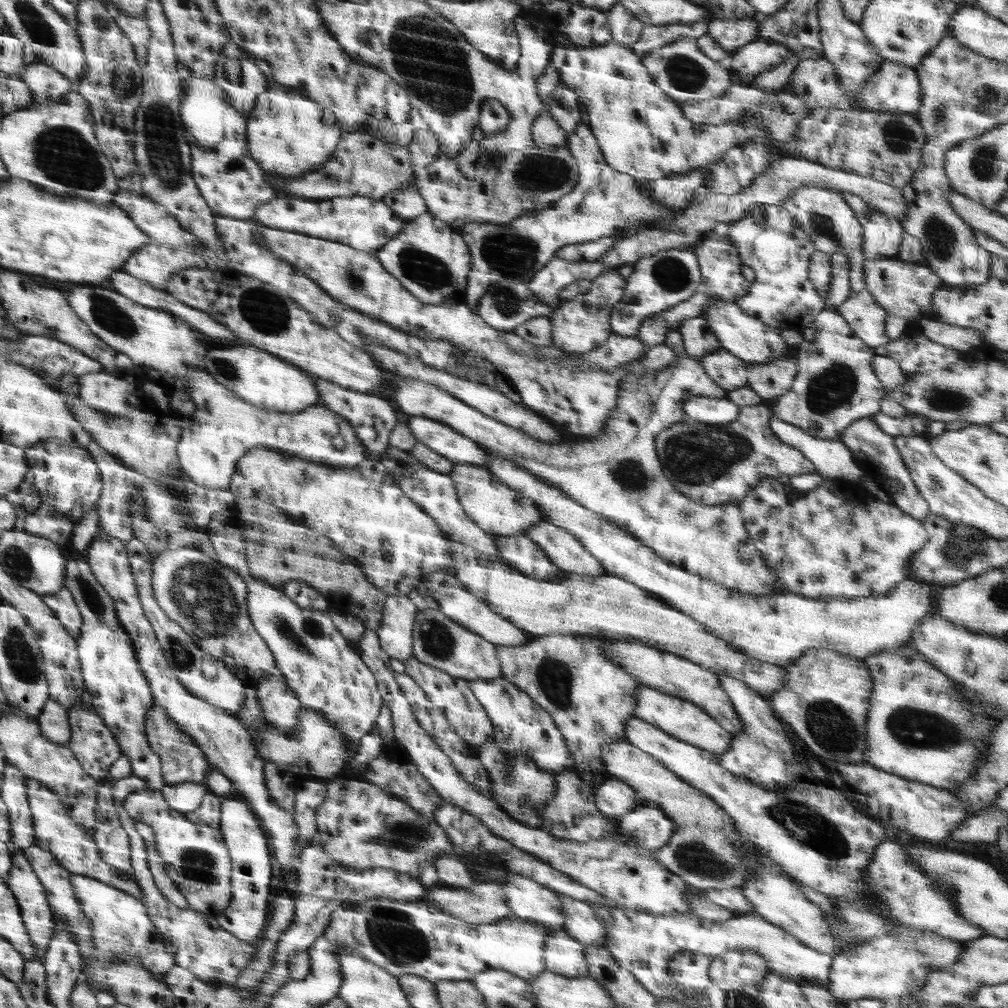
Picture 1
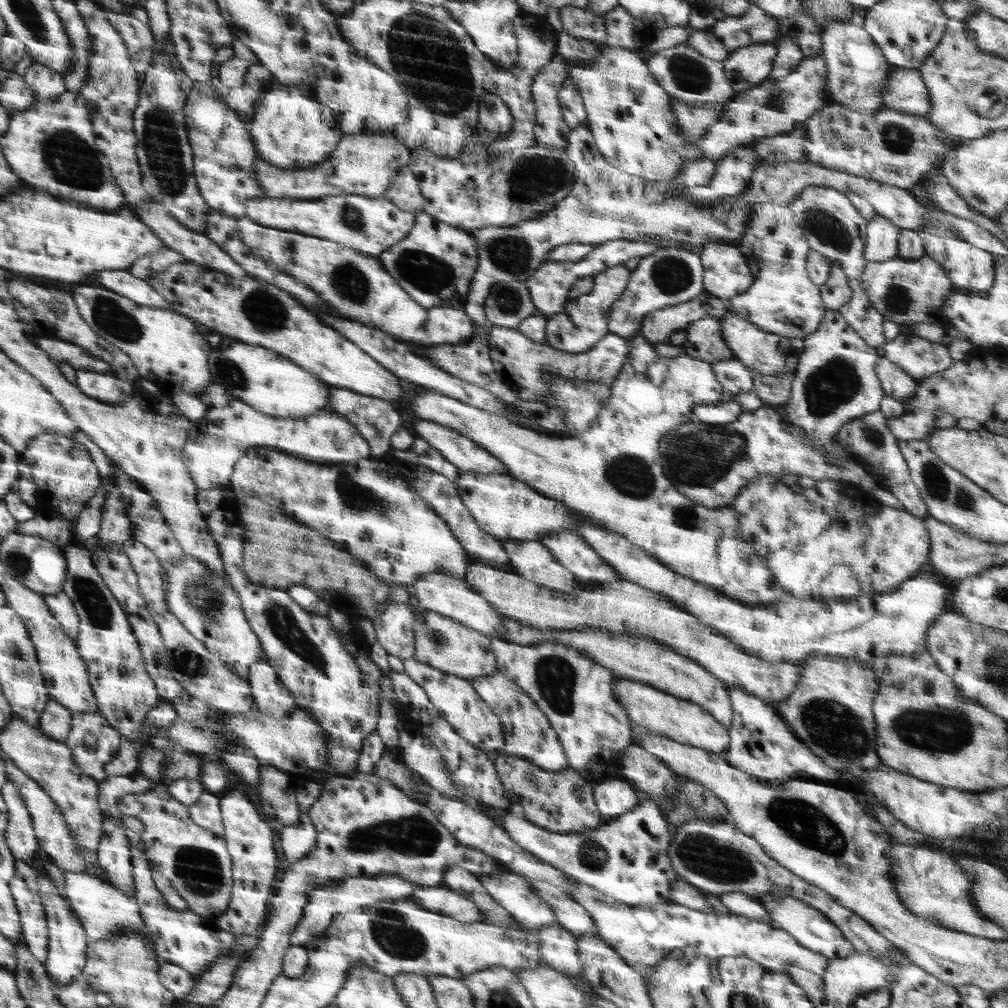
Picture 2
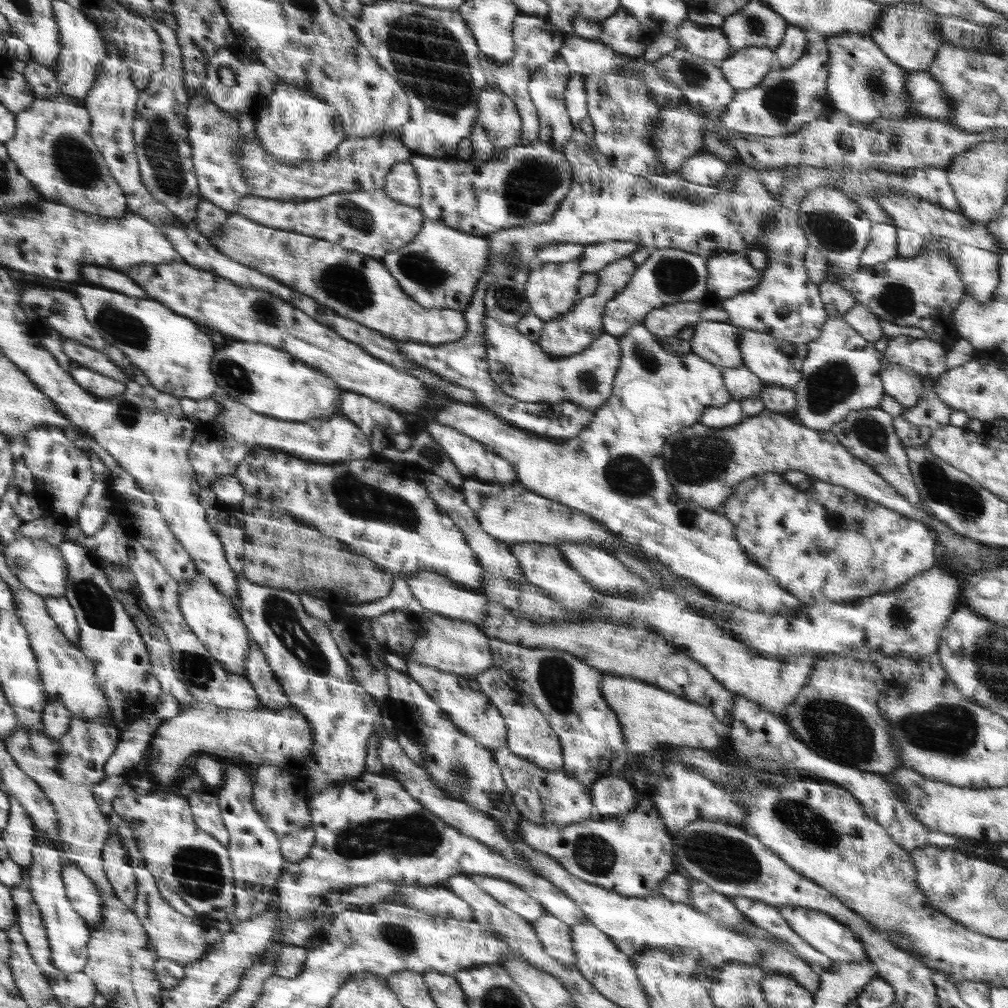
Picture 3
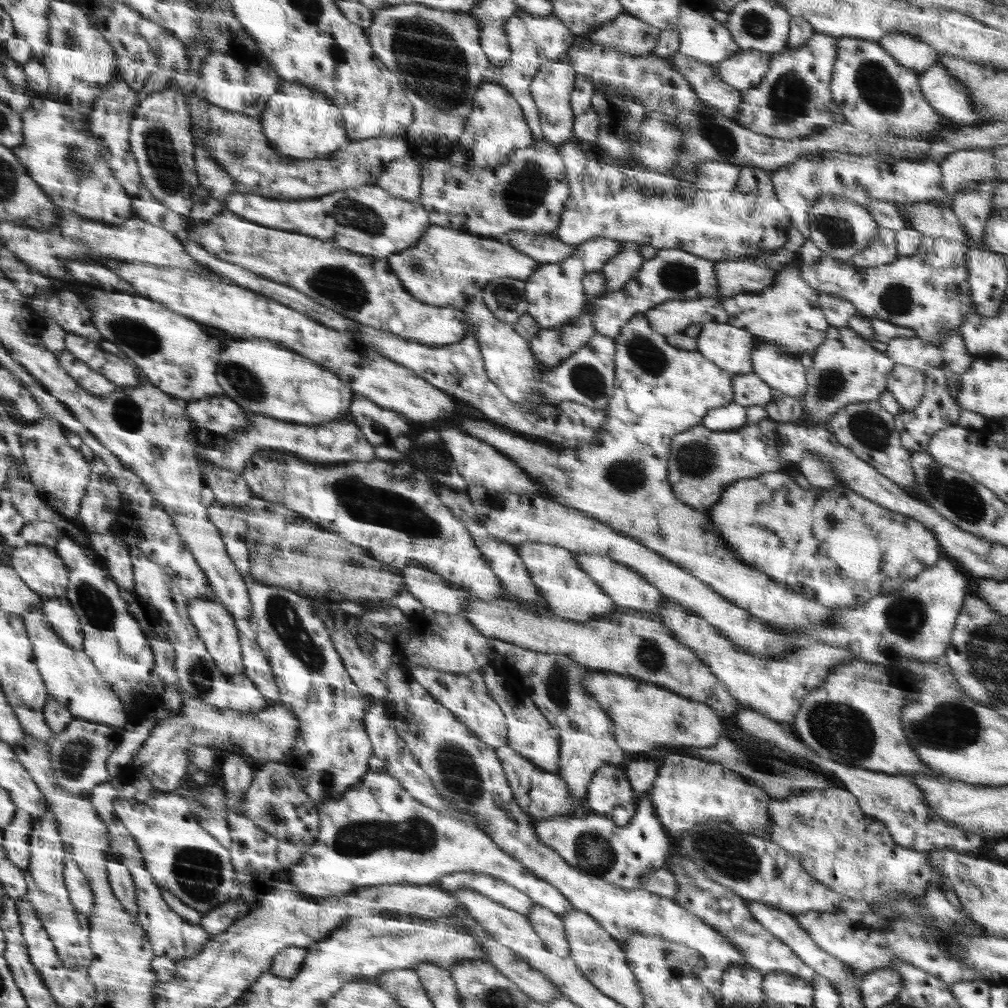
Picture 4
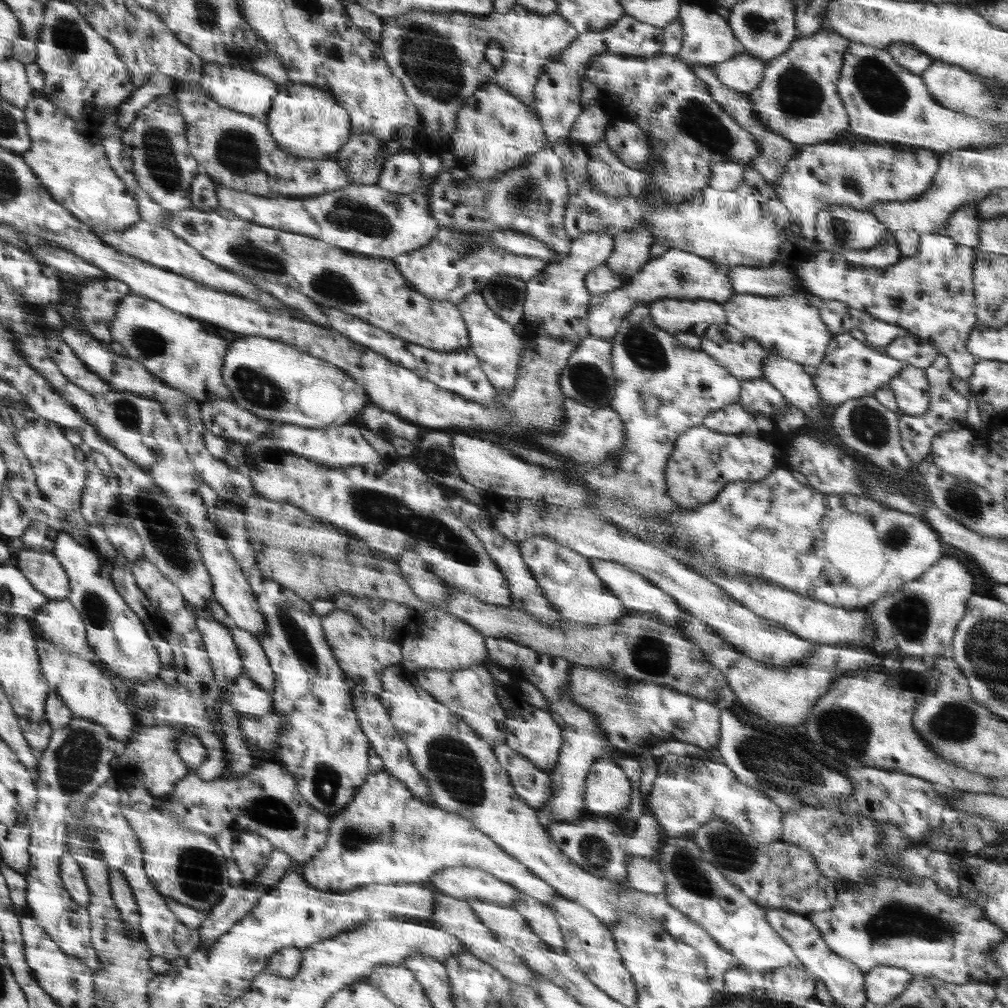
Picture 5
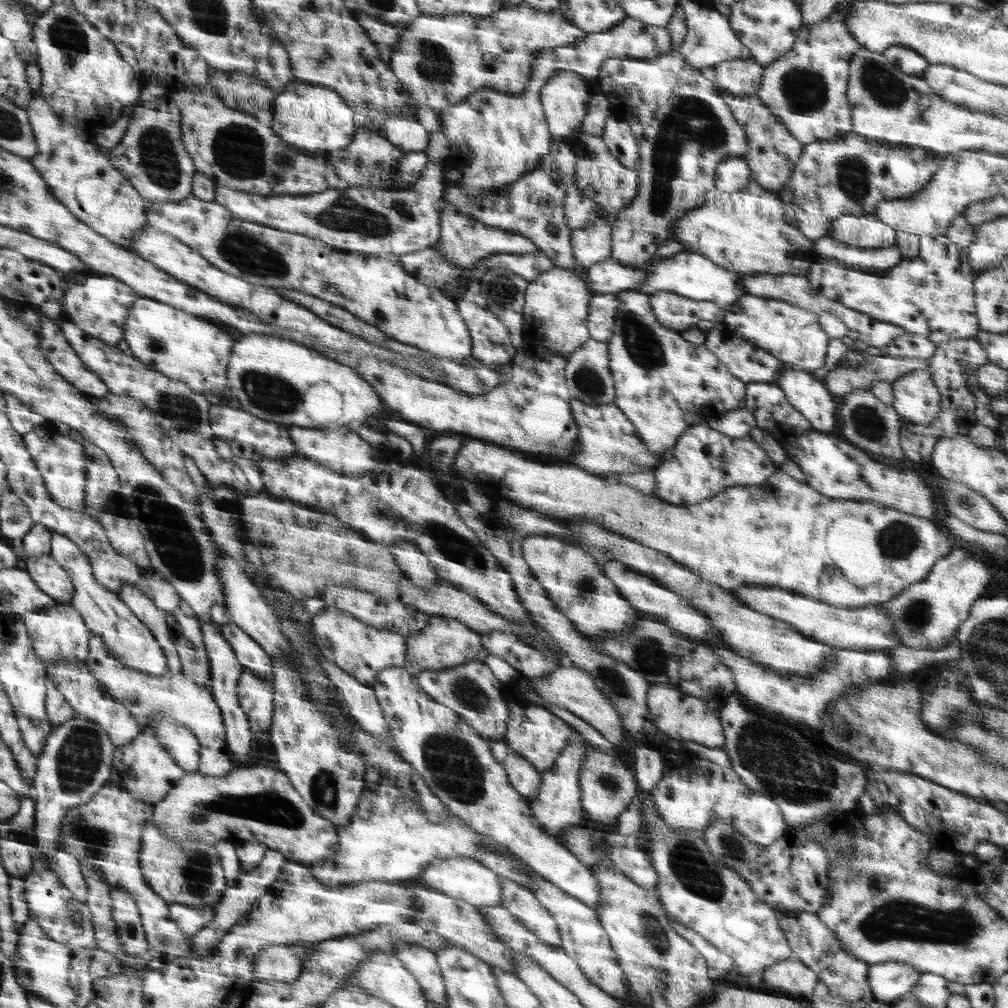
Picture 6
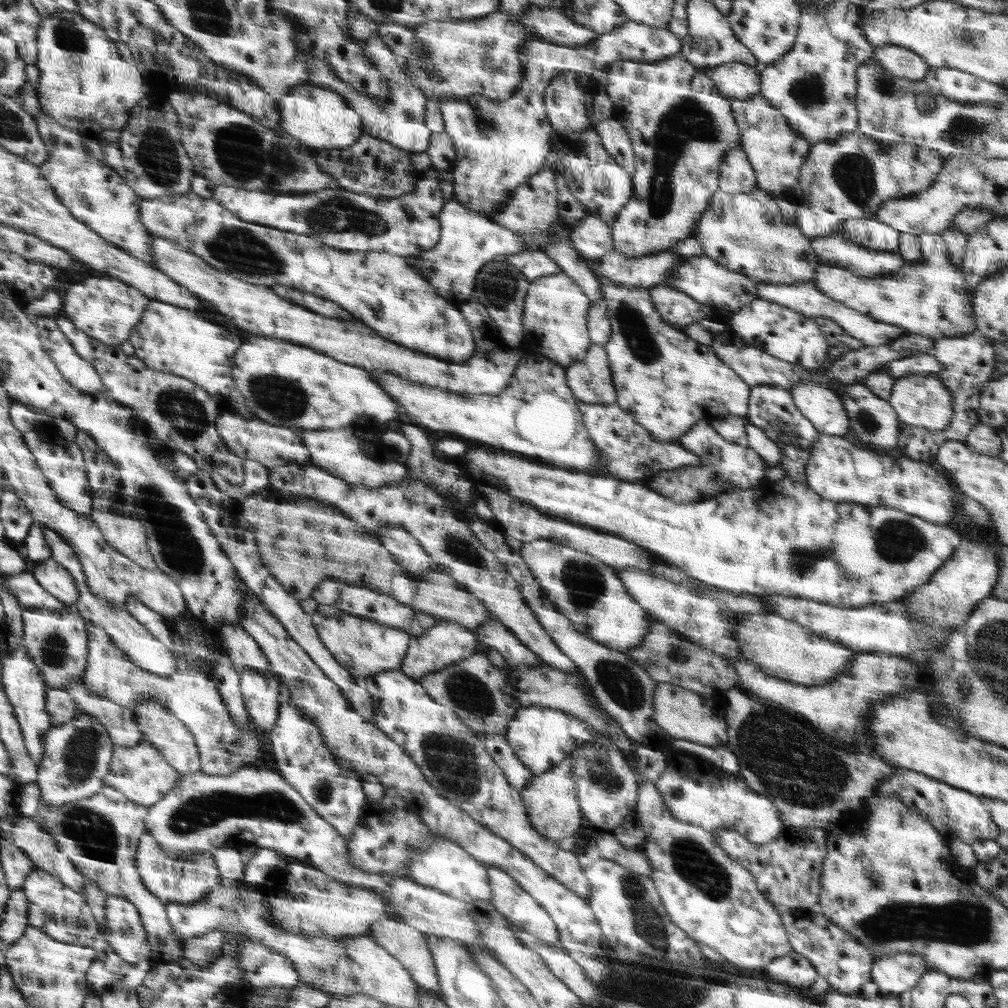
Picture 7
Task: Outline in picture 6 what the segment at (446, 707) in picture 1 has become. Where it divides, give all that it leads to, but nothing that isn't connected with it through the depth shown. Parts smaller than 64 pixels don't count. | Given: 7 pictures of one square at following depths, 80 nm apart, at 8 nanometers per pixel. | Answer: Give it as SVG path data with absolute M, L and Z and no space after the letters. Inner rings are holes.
M473 660L465 662L458 666L452 666L449 669L430 670L416 675L417 681L421 687L439 703L457 711L461 718L477 730L477 733L487 741L496 742L504 740L508 732L508 722L510 718L509 700L504 696L505 684L494 677L494 674L482 660Z

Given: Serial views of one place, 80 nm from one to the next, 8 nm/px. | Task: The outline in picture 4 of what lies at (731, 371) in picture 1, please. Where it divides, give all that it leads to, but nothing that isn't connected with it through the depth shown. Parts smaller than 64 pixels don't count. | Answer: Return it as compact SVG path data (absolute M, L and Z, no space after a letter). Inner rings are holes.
M736 373L731 378L731 387L733 392L733 401L742 405L744 408L758 405L764 407L771 401L774 394L774 388L766 384L756 373Z

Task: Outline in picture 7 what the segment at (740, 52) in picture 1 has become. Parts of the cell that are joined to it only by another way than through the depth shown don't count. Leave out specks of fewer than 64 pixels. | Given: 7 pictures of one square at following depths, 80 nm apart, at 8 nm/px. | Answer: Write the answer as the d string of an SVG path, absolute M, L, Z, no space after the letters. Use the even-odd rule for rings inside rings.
M727 62L712 68L711 80L727 100L744 100L760 91L760 73L741 62Z

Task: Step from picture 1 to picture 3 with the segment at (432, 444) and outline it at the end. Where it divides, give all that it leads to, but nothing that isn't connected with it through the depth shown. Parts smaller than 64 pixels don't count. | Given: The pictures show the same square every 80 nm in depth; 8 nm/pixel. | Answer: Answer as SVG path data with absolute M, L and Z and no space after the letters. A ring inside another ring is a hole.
M430 422L426 428L430 436L442 447L442 450L452 459L454 466L464 475L464 478L476 479L485 483L520 483L517 479L517 471L500 454L496 454L493 447L462 434L462 431Z

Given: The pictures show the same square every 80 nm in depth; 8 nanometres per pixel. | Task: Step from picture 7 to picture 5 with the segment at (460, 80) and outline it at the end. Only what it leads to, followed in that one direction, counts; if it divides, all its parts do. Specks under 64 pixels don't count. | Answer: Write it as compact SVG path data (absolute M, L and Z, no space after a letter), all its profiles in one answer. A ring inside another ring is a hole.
M519 5L514 6L514 9L506 14L498 15L462 12L432 13L424 10L410 10L404 16L384 20L384 32L379 44L382 48L382 57L392 68L393 74L404 84L405 93L420 112L421 121L417 125L416 152L426 152L436 157L450 153L451 134L457 130L457 114L467 104L469 98L482 87L500 86L502 90L516 95L526 106L535 106L534 90L540 80L542 67L548 65L552 59L556 59L580 36L580 32L556 12L551 15L540 15ZM492 42L498 42L504 52L502 66L494 67L488 61L488 50Z

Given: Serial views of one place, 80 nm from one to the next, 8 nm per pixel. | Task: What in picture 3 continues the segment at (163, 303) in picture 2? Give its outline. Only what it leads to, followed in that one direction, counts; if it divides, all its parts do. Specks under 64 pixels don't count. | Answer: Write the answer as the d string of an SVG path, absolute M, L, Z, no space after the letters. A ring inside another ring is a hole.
M92 265L82 268L81 274L82 276L86 276L88 282L92 282L92 285L96 285L97 287L117 291L136 299L144 300L145 298L149 298L149 295L138 286L139 284L124 274L124 271L121 272L117 269Z

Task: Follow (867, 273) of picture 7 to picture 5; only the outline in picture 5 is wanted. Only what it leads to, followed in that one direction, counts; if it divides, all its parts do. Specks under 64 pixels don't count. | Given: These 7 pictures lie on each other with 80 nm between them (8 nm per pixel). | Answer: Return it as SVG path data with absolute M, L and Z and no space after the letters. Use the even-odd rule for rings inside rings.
M893 234L886 236L872 248L860 250L841 248L837 254L842 255L853 267L887 267L902 258Z

